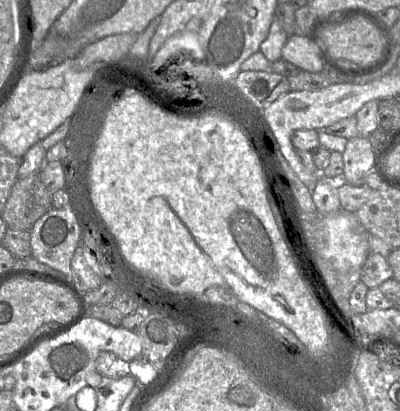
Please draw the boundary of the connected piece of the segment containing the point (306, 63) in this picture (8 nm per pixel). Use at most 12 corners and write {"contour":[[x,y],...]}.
{"contour":[[288,37],[282,59],[308,72],[324,69],[315,45]]}

